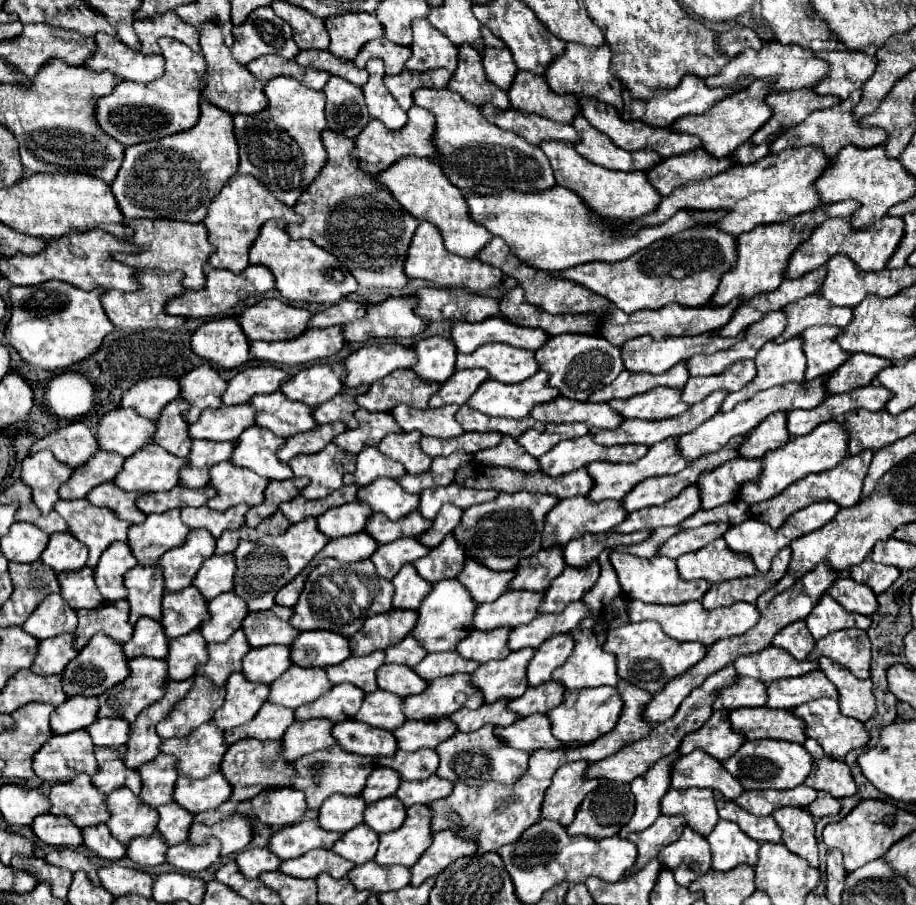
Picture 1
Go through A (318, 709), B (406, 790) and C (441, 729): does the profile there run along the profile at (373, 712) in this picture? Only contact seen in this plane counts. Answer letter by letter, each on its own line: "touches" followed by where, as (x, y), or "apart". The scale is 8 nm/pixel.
A: touches (359, 706)
B: apart
C: touches (399, 725)

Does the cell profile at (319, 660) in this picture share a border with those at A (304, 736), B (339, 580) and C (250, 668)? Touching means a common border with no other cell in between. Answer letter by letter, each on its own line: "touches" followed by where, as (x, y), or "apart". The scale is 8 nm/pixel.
A: apart
B: touches (324, 629)
C: touches (290, 656)

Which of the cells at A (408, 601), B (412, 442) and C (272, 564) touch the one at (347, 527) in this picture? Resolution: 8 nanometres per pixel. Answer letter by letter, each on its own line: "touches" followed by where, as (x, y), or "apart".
A: apart
B: apart
C: touches (320, 531)

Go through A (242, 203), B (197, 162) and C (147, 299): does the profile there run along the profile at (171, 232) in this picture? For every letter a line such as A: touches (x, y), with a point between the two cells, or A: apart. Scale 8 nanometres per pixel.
A: touches (208, 243)
B: touches (163, 218)
C: touches (173, 271)

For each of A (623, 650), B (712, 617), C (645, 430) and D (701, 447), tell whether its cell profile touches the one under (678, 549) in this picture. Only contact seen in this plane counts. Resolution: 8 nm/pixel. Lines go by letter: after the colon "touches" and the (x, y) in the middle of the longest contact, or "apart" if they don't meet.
A: apart
B: apart
C: apart
D: apart

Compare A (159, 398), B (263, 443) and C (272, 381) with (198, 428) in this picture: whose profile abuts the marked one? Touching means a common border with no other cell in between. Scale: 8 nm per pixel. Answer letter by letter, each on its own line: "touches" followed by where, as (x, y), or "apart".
A: apart
B: touches (242, 432)
C: touches (235, 404)

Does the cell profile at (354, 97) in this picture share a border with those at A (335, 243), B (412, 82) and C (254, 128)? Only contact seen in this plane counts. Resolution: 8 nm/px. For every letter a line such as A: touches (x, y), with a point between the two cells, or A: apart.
A: touches (340, 134)
B: apart
C: touches (323, 109)

